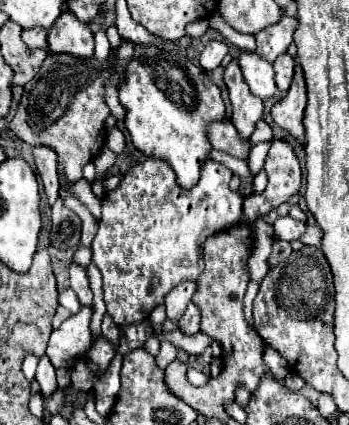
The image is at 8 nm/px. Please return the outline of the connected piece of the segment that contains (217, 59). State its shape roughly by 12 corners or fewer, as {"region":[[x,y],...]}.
{"region":[[211,41],[201,53],[201,67],[211,71],[221,65],[229,47]]}

